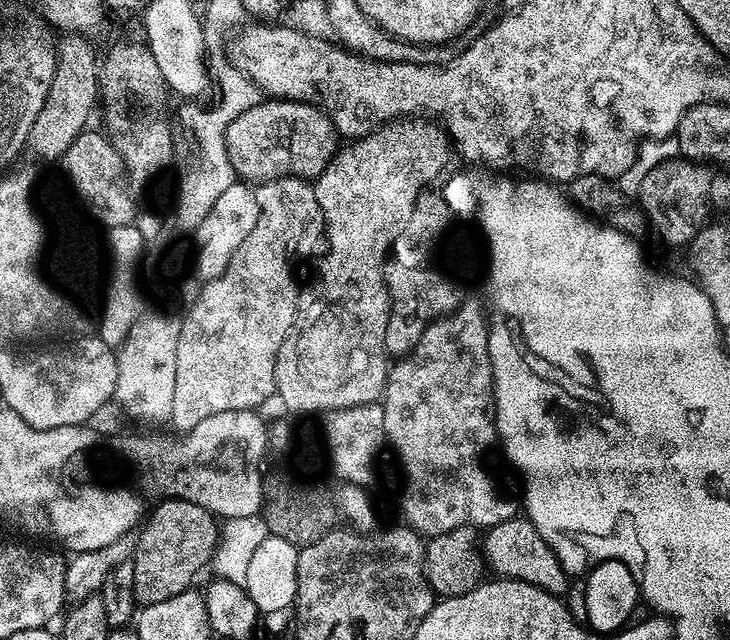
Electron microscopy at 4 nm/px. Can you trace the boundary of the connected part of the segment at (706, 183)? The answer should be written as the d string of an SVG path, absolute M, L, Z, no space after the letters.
M699 159L664 160L640 180L638 203L648 218L651 231L668 244L691 245L704 227L708 216L708 195L712 192L712 172Z

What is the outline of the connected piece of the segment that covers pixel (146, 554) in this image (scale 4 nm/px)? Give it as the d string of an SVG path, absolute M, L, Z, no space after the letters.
M162 500L151 509L139 532L130 559L134 566L134 598L137 605L145 606L193 587L192 579L209 567L218 539L218 524L211 512L194 502Z

